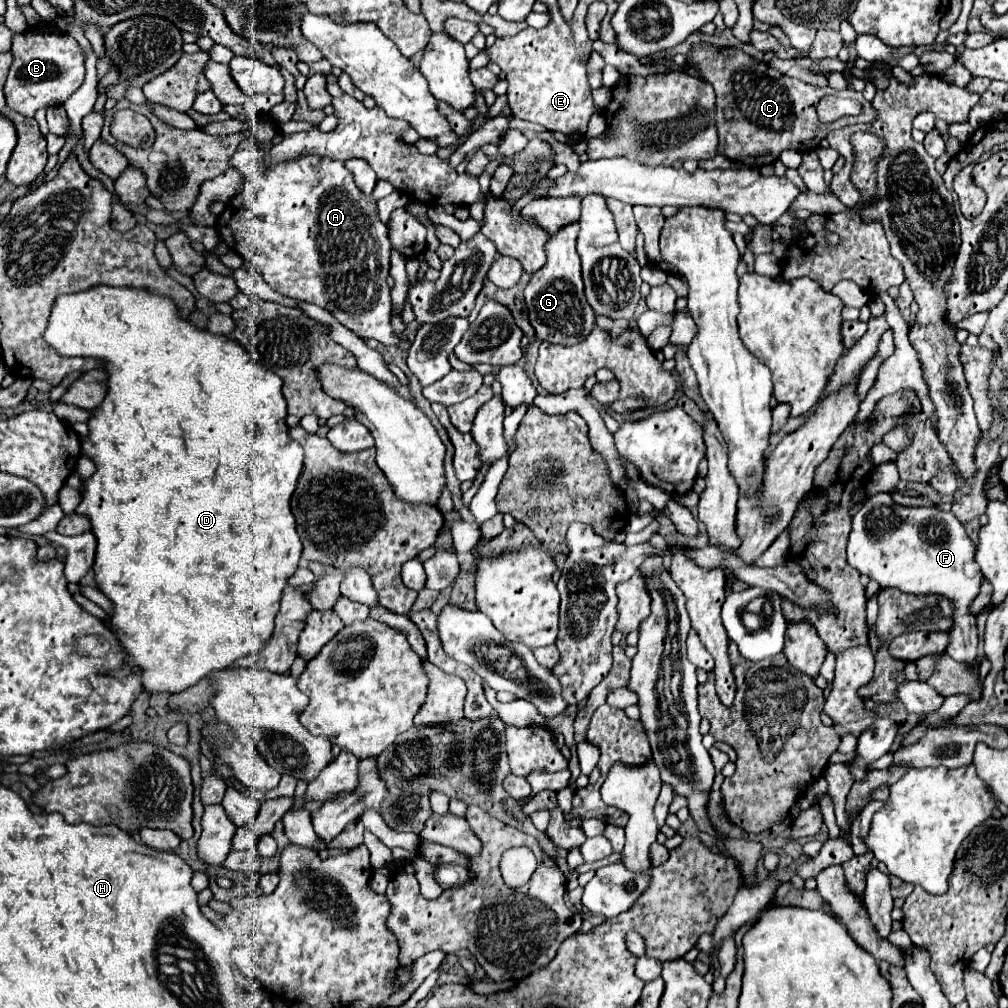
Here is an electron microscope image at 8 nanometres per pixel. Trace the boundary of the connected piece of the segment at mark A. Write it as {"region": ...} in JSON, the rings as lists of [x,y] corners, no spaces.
{"region":[[[262,148],[236,150],[230,158],[230,166],[240,170],[246,182],[240,194],[226,204],[216,220],[216,230],[222,240],[244,260],[252,262],[254,270],[272,290],[326,308],[340,324],[356,332],[360,338],[374,338],[386,346],[408,350],[410,342],[396,338],[390,326],[392,304],[390,286],[386,284],[390,270],[390,240],[388,228],[378,218],[376,202],[356,188],[352,172],[348,172],[342,162],[320,156],[300,156],[298,160],[272,164],[262,172],[260,160],[266,156],[264,152],[266,150]]]}

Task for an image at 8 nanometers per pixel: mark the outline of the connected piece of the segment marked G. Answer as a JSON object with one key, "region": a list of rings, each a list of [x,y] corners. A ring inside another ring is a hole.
{"region":[[[578,222],[564,226],[546,244],[548,262],[532,274],[528,286],[524,288],[524,298],[528,306],[528,318],[536,330],[536,338],[542,342],[552,342],[560,346],[572,346],[588,338],[596,324],[596,314],[584,298],[584,286],[580,276],[580,258],[576,254],[576,238],[580,226]]]}

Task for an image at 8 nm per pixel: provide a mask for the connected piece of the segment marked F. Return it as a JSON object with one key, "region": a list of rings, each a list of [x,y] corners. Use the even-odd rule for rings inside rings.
{"region":[[[888,492],[870,496],[852,520],[848,540],[848,564],[876,580],[882,588],[898,588],[906,594],[942,594],[954,602],[954,626],[946,652],[978,670],[976,618],[968,610],[978,594],[982,572],[974,562],[976,546],[968,540],[962,522],[952,512],[930,508],[906,508],[894,504]]]}

